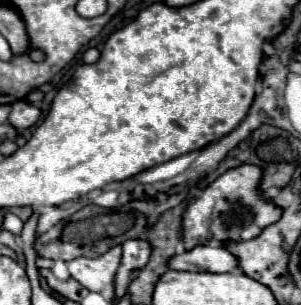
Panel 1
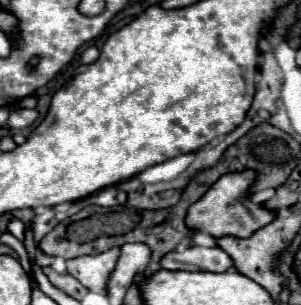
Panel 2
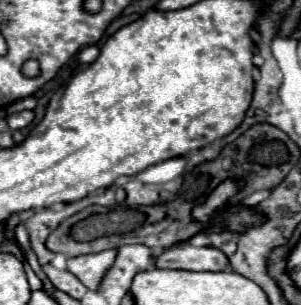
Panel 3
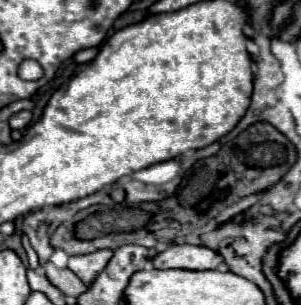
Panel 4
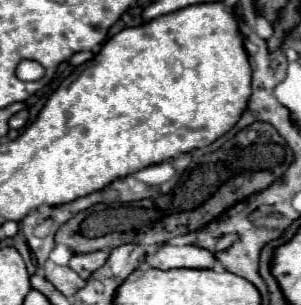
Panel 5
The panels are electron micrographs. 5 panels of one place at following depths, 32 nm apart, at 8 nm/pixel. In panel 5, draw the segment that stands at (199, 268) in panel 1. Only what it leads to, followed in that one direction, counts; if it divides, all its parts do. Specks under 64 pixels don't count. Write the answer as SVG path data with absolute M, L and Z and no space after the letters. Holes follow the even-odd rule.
M164 244L152 254L144 256L144 264L160 270L170 268L212 268L216 264L216 258L210 252L204 252L204 248L198 246L172 246Z

